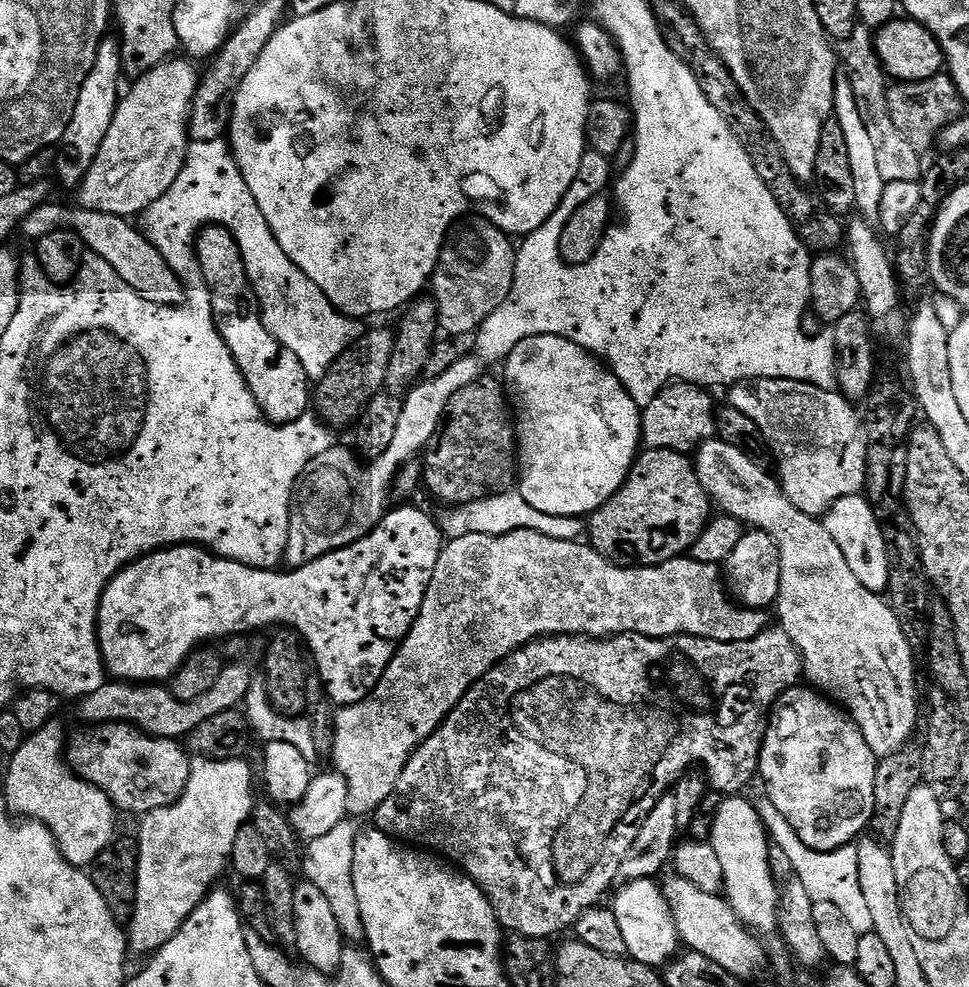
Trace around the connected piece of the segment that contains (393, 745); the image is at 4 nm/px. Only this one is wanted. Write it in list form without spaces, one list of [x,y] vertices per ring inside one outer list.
[[[514,530],[501,536],[491,536],[490,534],[466,534],[457,540],[448,540],[440,549],[438,566],[434,566],[434,578],[426,590],[426,598],[422,602],[420,617],[413,622],[412,628],[408,631],[404,641],[397,648],[394,658],[388,663],[388,668],[382,674],[378,686],[362,702],[349,704],[341,707],[335,713],[334,742],[330,751],[332,758],[331,767],[334,772],[341,776],[348,787],[348,810],[354,817],[371,817],[386,798],[395,792],[398,786],[398,778],[402,778],[402,770],[406,762],[416,752],[426,738],[430,738],[440,728],[440,723],[456,709],[458,702],[472,689],[472,685],[489,672],[496,664],[501,664],[512,652],[517,652],[520,648],[525,648],[527,644],[541,638],[550,636],[587,636],[589,638],[607,638],[609,636],[651,636],[659,638],[662,636],[697,636],[703,640],[717,640],[727,644],[737,644],[753,640],[759,632],[765,631],[769,627],[769,613],[764,610],[745,608],[737,606],[730,599],[726,591],[725,581],[722,579],[722,572],[717,565],[703,564],[691,558],[681,558],[671,560],[665,564],[657,564],[654,568],[620,568],[617,564],[607,560],[602,554],[598,554],[591,543],[580,540],[558,540],[550,538],[544,534],[538,534],[528,530]]]

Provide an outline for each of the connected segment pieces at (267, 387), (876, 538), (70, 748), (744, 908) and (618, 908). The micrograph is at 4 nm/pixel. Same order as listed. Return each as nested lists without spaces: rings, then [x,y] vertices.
[[[209,224],[197,231],[194,247],[196,260],[200,263],[200,278],[212,306],[212,321],[243,374],[262,416],[269,424],[276,425],[302,418],[310,408],[310,381],[297,356],[266,330],[232,231],[221,224]]]
[[[858,495],[834,501],[831,508],[824,513],[822,523],[830,538],[838,542],[838,550],[842,550],[842,555],[850,565],[850,570],[854,570],[858,582],[862,582],[862,586],[866,586],[866,590],[871,592],[887,593],[890,562],[884,541],[884,530],[880,526],[880,519],[876,517],[876,509],[867,499],[863,495]]]
[[[106,722],[93,727],[92,732],[84,732],[67,745],[66,759],[69,768],[81,780],[94,785],[112,799],[112,804],[121,813],[133,812],[136,818],[143,818],[148,812],[169,808],[178,802],[180,795],[186,790],[186,782],[190,782],[192,760],[180,740],[162,740],[153,738],[124,722]]]
[[[732,794],[715,809],[712,818],[710,843],[716,851],[724,875],[723,895],[740,923],[753,933],[777,931],[776,914],[780,907],[780,892],[772,877],[768,861],[769,833],[760,819],[757,805],[751,804],[740,794]]]
[[[651,879],[625,883],[610,907],[618,920],[618,930],[622,932],[627,955],[647,968],[659,969],[677,955],[681,943],[676,924],[672,921],[672,912],[664,901],[664,893],[654,884]]]

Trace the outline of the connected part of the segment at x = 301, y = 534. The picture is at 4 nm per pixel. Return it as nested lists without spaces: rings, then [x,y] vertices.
[[[464,354],[442,374],[421,379],[403,397],[398,430],[394,430],[390,446],[386,446],[386,452],[377,460],[363,464],[351,447],[335,446],[319,454],[306,466],[289,510],[289,540],[284,554],[289,569],[300,568],[334,550],[358,542],[383,520],[386,511],[384,503],[388,496],[390,500],[390,489],[396,473],[409,460],[417,459],[433,443],[450,398],[459,388],[481,379],[480,367],[482,361],[479,356]]]

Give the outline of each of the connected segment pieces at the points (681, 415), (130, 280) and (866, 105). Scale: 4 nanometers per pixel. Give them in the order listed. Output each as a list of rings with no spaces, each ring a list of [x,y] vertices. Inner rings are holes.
[[[669,382],[657,391],[654,399],[642,409],[640,435],[645,449],[661,448],[675,452],[691,453],[705,440],[716,436],[714,403],[699,384]]]
[[[45,202],[39,204],[30,214],[26,214],[24,220],[18,224],[19,231],[24,231],[32,242],[49,236],[57,230],[75,232],[89,253],[100,256],[117,271],[118,277],[126,286],[130,286],[142,298],[161,304],[173,306],[185,299],[186,292],[162,254],[144,237],[143,231],[136,228],[135,223],[129,222],[123,216],[114,214],[102,214],[102,210],[86,210],[79,206],[67,208],[64,204],[52,204]]]
[[[857,23],[855,30],[842,42],[842,68],[846,73],[852,89],[854,102],[858,104],[858,114],[862,114],[862,122],[866,122],[866,130],[874,146],[878,170],[885,184],[890,182],[917,182],[920,178],[921,153],[902,134],[898,134],[898,126],[890,118],[888,109],[889,77],[886,75],[876,53],[876,41],[873,29],[867,24]]]

